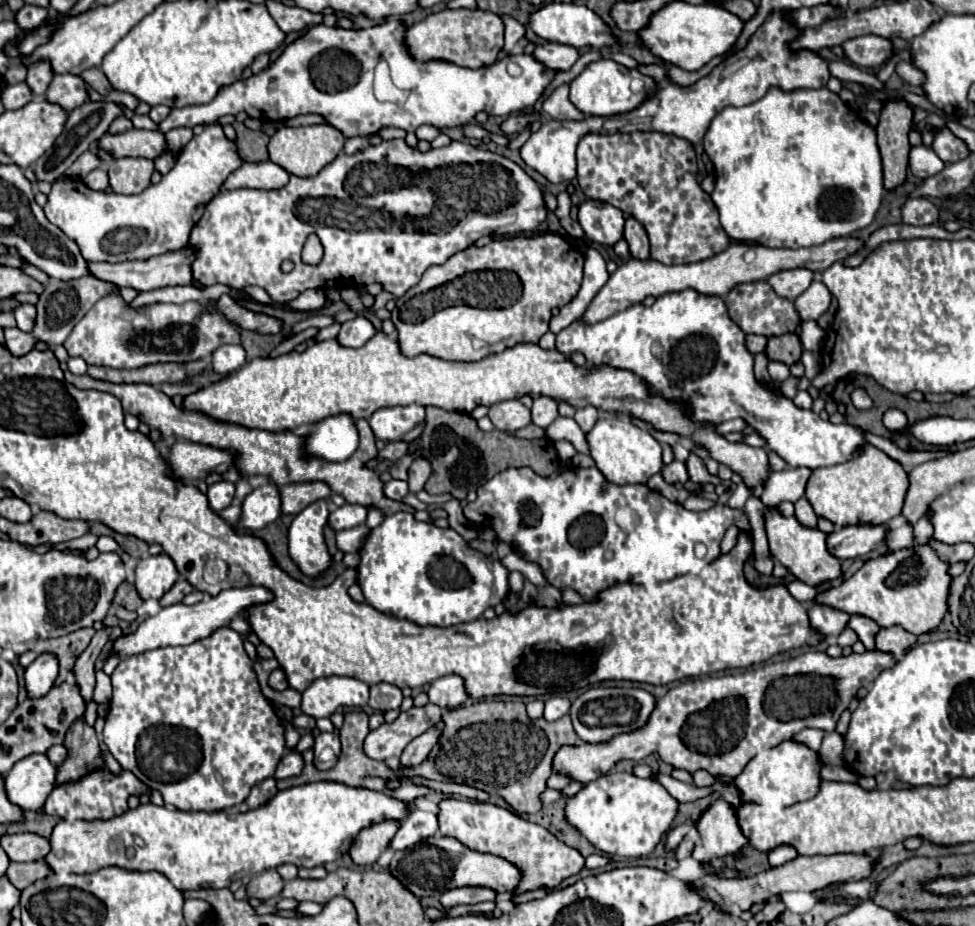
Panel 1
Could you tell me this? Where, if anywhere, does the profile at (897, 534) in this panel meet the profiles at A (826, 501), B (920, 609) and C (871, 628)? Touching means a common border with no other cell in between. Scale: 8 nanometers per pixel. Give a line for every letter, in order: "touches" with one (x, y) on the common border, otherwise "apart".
A: touches (893, 518)
B: touches (898, 549)
C: apart

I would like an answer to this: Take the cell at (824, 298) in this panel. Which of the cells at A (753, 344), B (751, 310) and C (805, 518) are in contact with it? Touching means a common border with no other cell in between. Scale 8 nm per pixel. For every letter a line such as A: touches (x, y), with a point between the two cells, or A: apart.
A: apart
B: touches (796, 311)
C: apart

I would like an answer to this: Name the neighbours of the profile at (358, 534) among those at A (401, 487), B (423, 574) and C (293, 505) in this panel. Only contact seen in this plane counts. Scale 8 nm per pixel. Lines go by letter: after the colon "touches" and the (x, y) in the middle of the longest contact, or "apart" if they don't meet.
A: apart
B: touches (364, 541)
C: apart

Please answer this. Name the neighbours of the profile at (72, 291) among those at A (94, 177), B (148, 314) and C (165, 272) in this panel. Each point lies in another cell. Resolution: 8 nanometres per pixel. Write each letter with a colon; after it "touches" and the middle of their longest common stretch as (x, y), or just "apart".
A: apart
B: touches (93, 305)
C: touches (114, 283)

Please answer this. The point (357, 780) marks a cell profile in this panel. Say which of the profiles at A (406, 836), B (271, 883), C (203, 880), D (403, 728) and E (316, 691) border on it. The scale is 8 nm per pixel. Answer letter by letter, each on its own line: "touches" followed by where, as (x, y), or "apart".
A: apart
B: apart
C: touches (331, 781)
D: touches (367, 754)
E: touches (354, 709)

